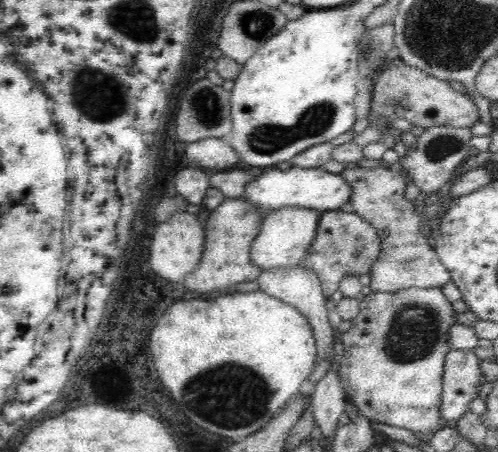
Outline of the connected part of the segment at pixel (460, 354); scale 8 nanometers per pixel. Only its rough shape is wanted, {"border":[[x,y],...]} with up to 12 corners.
{"border":[[450,349],[442,372],[443,420],[459,420],[479,397],[472,349]]}

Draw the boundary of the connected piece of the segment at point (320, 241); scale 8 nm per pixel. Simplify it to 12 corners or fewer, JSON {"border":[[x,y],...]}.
{"border":[[321,212],[298,265],[326,300],[346,275],[370,272],[377,230],[355,212]]}

